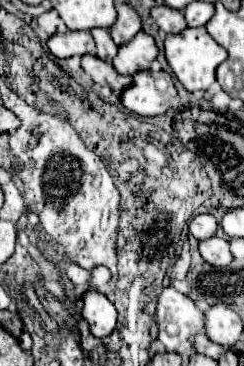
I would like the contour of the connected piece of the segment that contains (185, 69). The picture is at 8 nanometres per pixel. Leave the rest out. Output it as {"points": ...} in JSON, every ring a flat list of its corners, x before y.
{"points":[[200,27,200,29,184,29,182,33,178,35,166,35,166,41,164,41,164,49,166,49,166,59,168,59,168,65,172,67,174,75,178,77,178,81,188,89,188,91,206,91,214,81,216,81,216,67,228,57,226,49,220,47,212,37,210,33,206,31,206,27]]}

